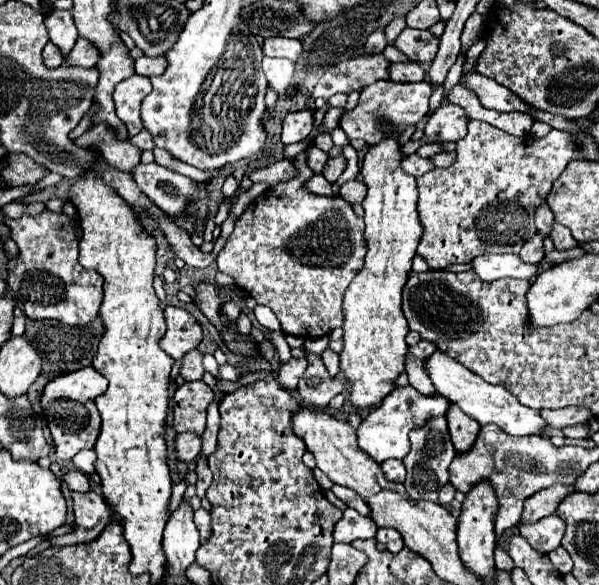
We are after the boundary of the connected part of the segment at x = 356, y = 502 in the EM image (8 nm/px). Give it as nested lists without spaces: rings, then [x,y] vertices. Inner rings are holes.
[[[333,486],[333,490],[331,490],[339,500],[343,500],[349,508],[355,508],[359,514],[369,514],[369,506],[365,504],[365,500],[355,492],[355,490],[351,490],[351,488],[345,488],[345,486]]]

